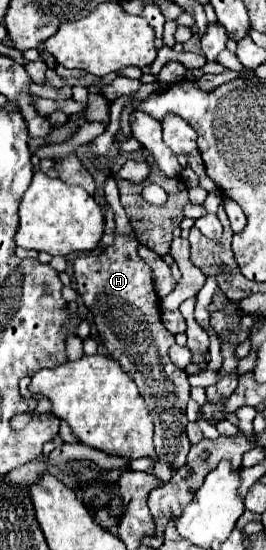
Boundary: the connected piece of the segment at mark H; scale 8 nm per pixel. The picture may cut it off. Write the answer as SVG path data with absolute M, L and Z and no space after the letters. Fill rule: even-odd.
M111 175L105 179L105 199L111 203L111 209L115 213L115 241L111 247L107 247L103 253L91 253L91 255L79 255L73 263L75 279L77 279L77 293L81 295L87 309L93 313L93 321L97 325L99 337L103 345L109 349L109 355L119 361L121 369L131 375L135 385L139 387L145 403L151 409L151 419L155 423L155 451L157 457L167 461L157 463L157 459L135 459L131 461L131 469L147 471L159 477L163 483L167 483L173 475L173 471L179 471L189 453L189 439L185 435L187 415L185 407L189 401L189 381L185 371L173 367L169 359L169 347L175 345L175 335L165 329L161 323L161 309L159 309L159 297L153 287L151 269L139 259L137 255L137 239L129 237L129 217L125 209L119 203L119 191L117 183Z

